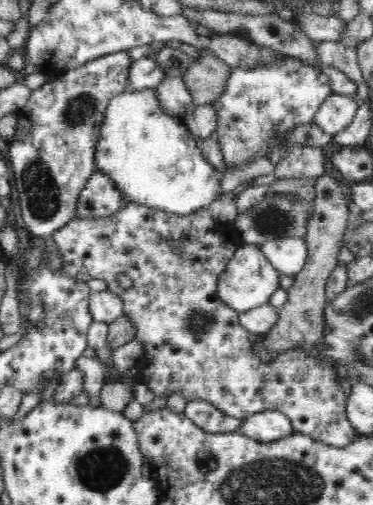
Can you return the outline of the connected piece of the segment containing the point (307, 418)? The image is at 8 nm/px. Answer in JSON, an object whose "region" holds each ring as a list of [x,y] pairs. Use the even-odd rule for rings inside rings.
{"region":[[[125,204],[120,211],[114,213],[114,217],[110,218],[78,218],[72,219],[65,228],[54,233],[55,249],[60,253],[62,258],[62,272],[76,282],[88,282],[89,280],[103,280],[108,284],[108,290],[115,295],[118,295],[123,300],[122,310],[124,315],[130,317],[134,322],[136,333],[134,340],[144,344],[145,353],[141,361],[144,364],[144,369],[137,375],[141,381],[152,389],[154,395],[160,401],[176,391],[181,391],[186,401],[194,401],[195,399],[203,399],[210,402],[220,411],[236,417],[236,419],[246,419],[246,417],[254,416],[256,413],[268,412],[270,409],[283,413],[288,417],[294,429],[303,435],[309,436],[311,439],[321,441],[324,445],[331,445],[334,448],[347,447],[356,439],[356,430],[352,427],[351,422],[347,418],[346,403],[348,396],[340,387],[340,380],[336,378],[335,369],[324,368],[322,363],[319,363],[314,357],[307,355],[305,352],[298,353],[298,357],[286,357],[286,365],[278,365],[278,369],[262,369],[262,373],[258,373],[258,369],[254,369],[254,365],[250,365],[250,357],[246,357],[246,345],[250,345],[250,332],[246,330],[240,322],[238,322],[238,313],[233,309],[223,305],[218,298],[218,279],[220,274],[226,270],[227,264],[237,251],[236,245],[230,241],[228,243],[228,229],[225,223],[216,223],[210,215],[208,207],[198,209],[195,213],[190,213],[190,216],[178,216],[174,213],[162,212],[147,207],[147,205]],[[118,275],[128,275],[132,280],[132,287],[123,289],[117,283]]]}

